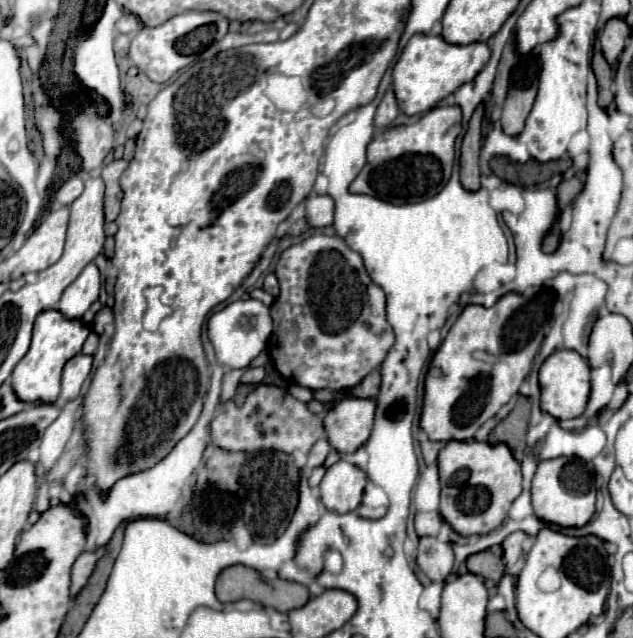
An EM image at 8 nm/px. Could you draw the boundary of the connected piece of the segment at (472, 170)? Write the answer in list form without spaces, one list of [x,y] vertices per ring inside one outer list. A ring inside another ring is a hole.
[[[479,106],[469,122],[469,130],[461,144],[461,184],[469,192],[477,192],[481,188],[481,172],[479,172],[479,150],[481,150],[481,120],[483,120],[483,106]]]

